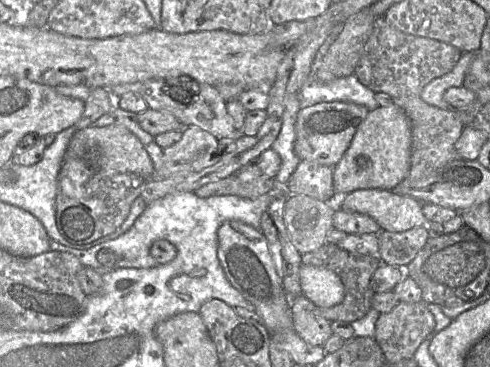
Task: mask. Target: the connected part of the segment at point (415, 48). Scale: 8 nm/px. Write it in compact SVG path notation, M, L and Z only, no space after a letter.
M378 18L374 29L366 41L354 74L358 80L373 92L388 94L394 104L401 107L409 118L412 131L411 161L407 176L402 184L408 188L416 188L416 184L448 162L459 159L455 151L455 143L462 134L464 125L455 111L440 109L424 102L422 89L432 80L449 73L462 56L462 51L444 42L405 34Z

